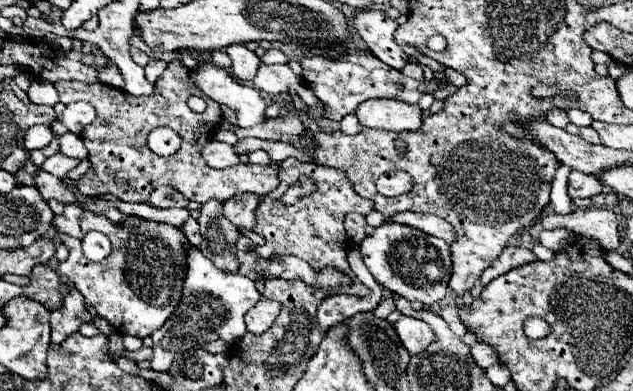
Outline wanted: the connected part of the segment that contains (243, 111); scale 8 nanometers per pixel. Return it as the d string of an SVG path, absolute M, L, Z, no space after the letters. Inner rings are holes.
M199 62L189 72L189 78L207 98L215 100L221 106L229 106L237 114L241 128L267 122L263 116L267 106L259 90L235 82L225 68L219 68L211 62Z

